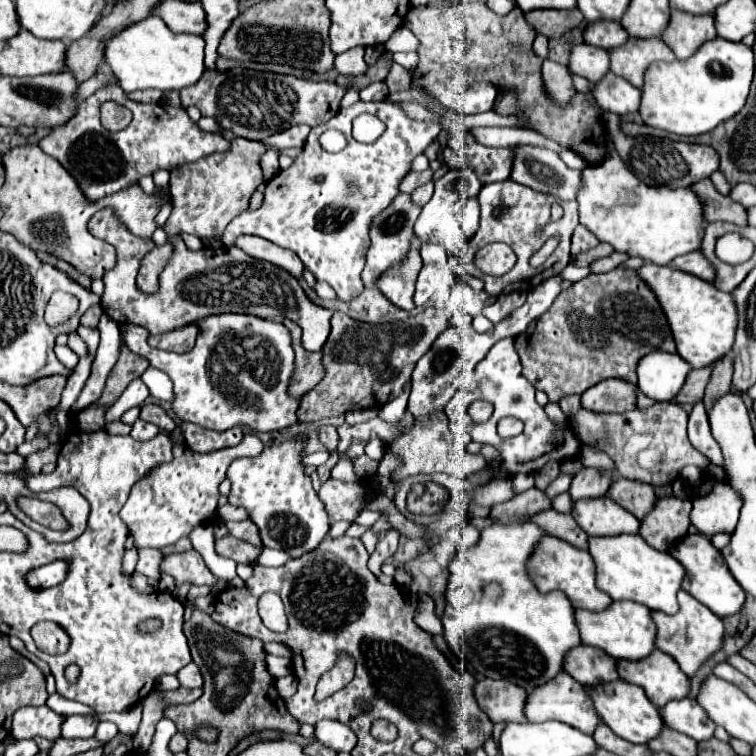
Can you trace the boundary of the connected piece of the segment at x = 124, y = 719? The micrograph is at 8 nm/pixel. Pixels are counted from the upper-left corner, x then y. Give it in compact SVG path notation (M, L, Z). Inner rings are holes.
M139 702L131 707L134 709L126 709L122 712L110 712L98 714L96 717L100 721L108 720L115 723L119 731L129 737L134 737L138 731L140 721L134 721L134 718L142 718L142 704Z

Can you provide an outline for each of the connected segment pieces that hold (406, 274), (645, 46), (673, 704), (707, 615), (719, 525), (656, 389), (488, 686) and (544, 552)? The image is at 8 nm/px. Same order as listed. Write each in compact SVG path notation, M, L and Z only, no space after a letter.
M414 237L414 245L410 249L410 259L406 259L406 263L390 269L390 273L386 273L386 277L378 279L378 289L384 293L384 297L404 311L414 309L414 283L416 283L416 277L422 267L418 247L420 247L420 241Z
M636 37L618 47L610 49L612 59L612 73L624 77L634 87L644 87L644 75L652 61L674 61L676 55L664 41L638 41Z
M688 697L682 701L670 701L670 705L662 707L662 715L666 717L666 727L686 733L696 741L708 741L714 737L716 725L696 699Z
M680 591L678 593L680 611L676 615L666 613L652 613L654 623L658 625L658 649L674 657L674 661L680 665L680 669L694 677L694 673L708 661L714 653L718 653L724 647L724 623L720 617L716 617L708 607L704 607L700 601L696 601L690 593Z
M704 475L704 479L692 491L692 525L706 537L734 533L742 507L738 493L734 493L726 481L714 481L708 475Z
M650 353L638 363L638 389L654 401L674 401L692 365L674 353Z
M482 679L476 685L476 697L478 705L482 705L482 711L488 711L488 717L492 723L526 723L524 705L528 699L526 689L496 681L496 679Z
M548 535L542 539L542 545L538 545L538 549L534 551L534 557L530 559L530 573L542 593L564 591L576 609L598 613L608 609L612 603L612 599L604 591L600 591L594 583L596 565L592 555L584 549L574 549L574 545L566 545L566 541L558 541L556 537Z

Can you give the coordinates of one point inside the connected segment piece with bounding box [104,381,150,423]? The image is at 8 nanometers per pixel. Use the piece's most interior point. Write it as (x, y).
(136, 392)

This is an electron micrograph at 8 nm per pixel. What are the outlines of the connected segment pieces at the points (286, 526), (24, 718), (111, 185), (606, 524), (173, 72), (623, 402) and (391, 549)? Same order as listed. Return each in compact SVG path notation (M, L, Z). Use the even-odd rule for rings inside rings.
M302 437L266 447L258 457L238 457L230 463L226 473L232 481L232 493L228 497L230 505L248 509L250 519L260 529L264 547L286 551L292 559L314 551L330 531L328 513L300 465L300 451Z
M20 707L14 713L12 735L16 739L34 739L44 737L56 741L62 737L64 717L52 713L48 707Z
M104 87L80 103L76 115L62 127L54 129L40 141L40 149L54 157L76 181L88 201L98 201L106 195L114 195L130 185L136 185L144 175L152 175L158 169L172 171L184 163L196 163L214 153L226 153L230 141L220 135L202 133L196 123L190 121L184 109L164 107L160 103L136 103L126 97L120 87ZM104 101L116 101L132 111L132 121L122 131L108 131L100 123L100 105Z
M608 495L598 499L576 501L572 517L578 525L590 533L590 537L614 537L614 535L638 535L640 521L626 513Z
M152 15L144 21L134 23L106 43L106 63L112 67L120 87L130 93L136 89L160 89L180 91L200 81L206 71L204 65L204 39L202 35L178 35L172 33L166 23Z
M604 379L582 393L582 407L602 413L624 413L636 407L636 385L624 379Z
M392 529L392 531L386 531L386 533L378 539L378 547L376 547L376 551L370 555L370 561L368 561L368 569L370 569L376 577L382 575L382 571L380 571L382 563L396 553L398 537L400 537L400 535L396 533L396 529Z

